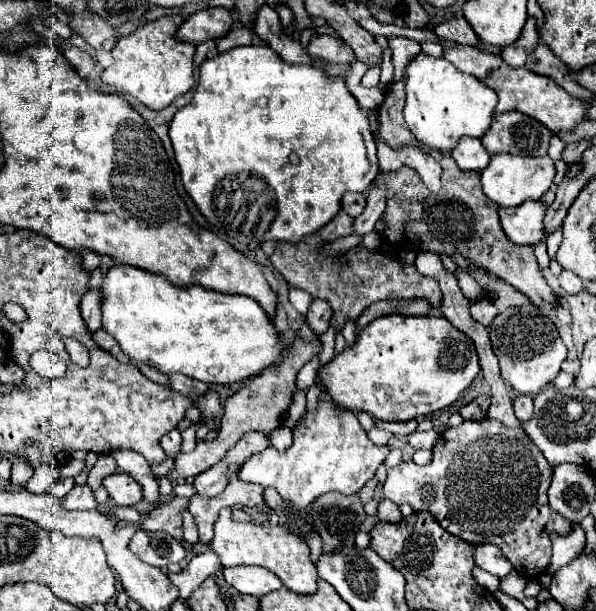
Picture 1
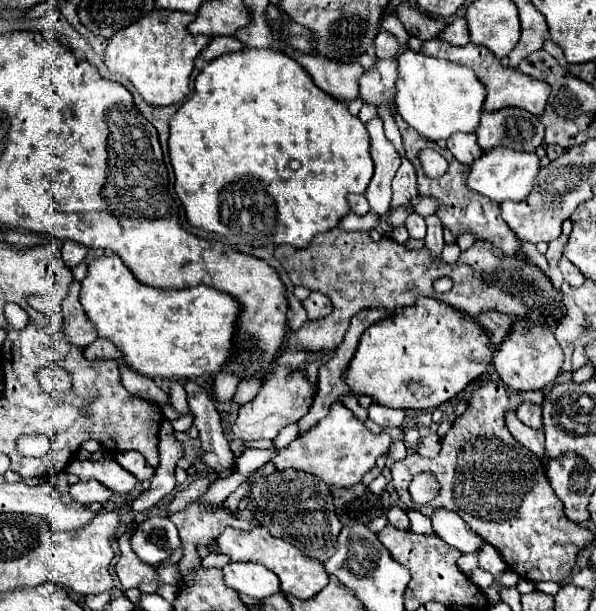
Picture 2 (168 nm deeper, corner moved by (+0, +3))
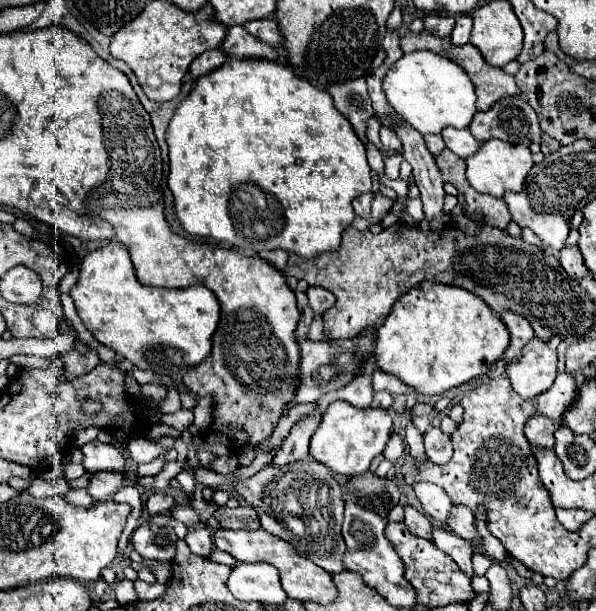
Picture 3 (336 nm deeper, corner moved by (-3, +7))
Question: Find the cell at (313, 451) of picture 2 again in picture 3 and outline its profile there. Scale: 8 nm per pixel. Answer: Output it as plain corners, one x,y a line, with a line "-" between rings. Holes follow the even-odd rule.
344,400
332,402
322,416
322,426
318,426
318,430
312,434
310,456
336,474
348,478
358,476
370,468
378,454
382,454
390,438
390,428
392,418
384,408
356,408

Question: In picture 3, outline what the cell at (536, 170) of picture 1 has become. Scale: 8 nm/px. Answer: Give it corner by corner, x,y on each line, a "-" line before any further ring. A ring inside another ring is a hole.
486,140
474,156
466,158
466,180
470,182
470,186
474,190
502,198
502,194
506,190
512,190
512,192
522,190
524,178
532,166
534,166
534,162
532,162
530,148
514,146
514,144
500,142
500,140

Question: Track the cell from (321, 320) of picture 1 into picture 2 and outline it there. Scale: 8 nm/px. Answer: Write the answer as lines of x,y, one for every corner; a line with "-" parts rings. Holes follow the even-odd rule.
311,292
309,298
303,302
303,306
305,306
305,310
307,310
309,320
325,318
325,316
331,314
331,310
333,310
331,300
329,300
325,294
321,294
321,292

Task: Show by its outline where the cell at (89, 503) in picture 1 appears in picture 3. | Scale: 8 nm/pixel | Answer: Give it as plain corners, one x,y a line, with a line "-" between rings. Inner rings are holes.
96,472
90,480
88,486
88,494
94,500
108,500
114,492
118,492
124,484
126,474
118,474
118,472

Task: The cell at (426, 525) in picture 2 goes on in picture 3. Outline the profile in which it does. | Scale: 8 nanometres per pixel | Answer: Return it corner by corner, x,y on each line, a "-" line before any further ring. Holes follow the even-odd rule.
434,528
432,536
434,536
434,544
436,544
442,552
446,552
446,554
460,566
460,570
462,570
464,574
474,576
472,560
470,560
470,556
472,556
472,544
470,544
468,540
462,540
462,538
458,538
456,534
452,534
452,532
448,532
448,530
440,530
440,528

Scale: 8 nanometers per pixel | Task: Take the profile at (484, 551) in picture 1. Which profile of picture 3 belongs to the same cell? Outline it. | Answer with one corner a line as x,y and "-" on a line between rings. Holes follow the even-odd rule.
418,482
418,484
414,484
414,494
422,502
422,508
430,518
434,518
438,522
448,520
448,510
450,510
452,502
440,486
436,486
432,482

